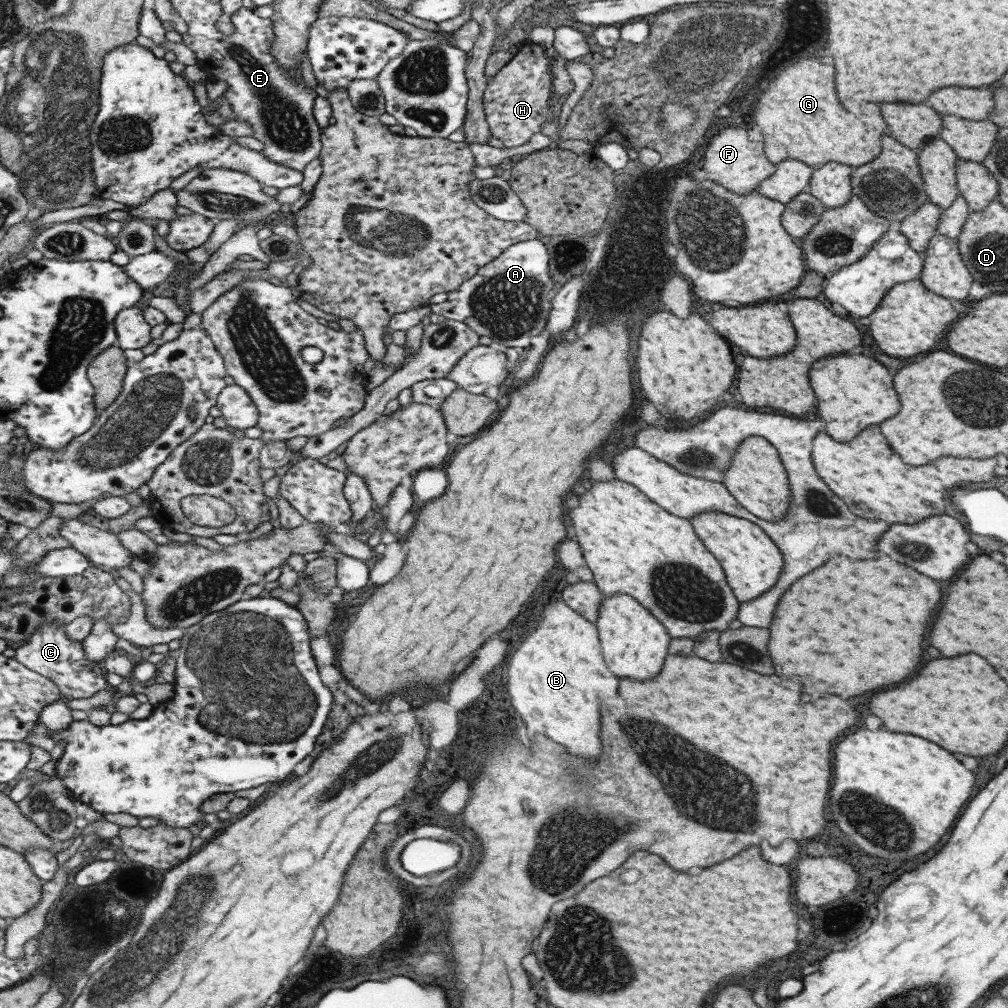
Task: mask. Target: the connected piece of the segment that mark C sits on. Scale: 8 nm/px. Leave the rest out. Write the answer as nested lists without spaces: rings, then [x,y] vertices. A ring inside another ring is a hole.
[[[52,620],[42,626],[27,642],[15,646],[14,657],[31,670],[53,679],[68,700],[91,698],[99,690],[107,688],[106,671],[103,663],[91,662],[85,654],[83,640],[71,640],[66,633],[67,624],[58,624]]]

